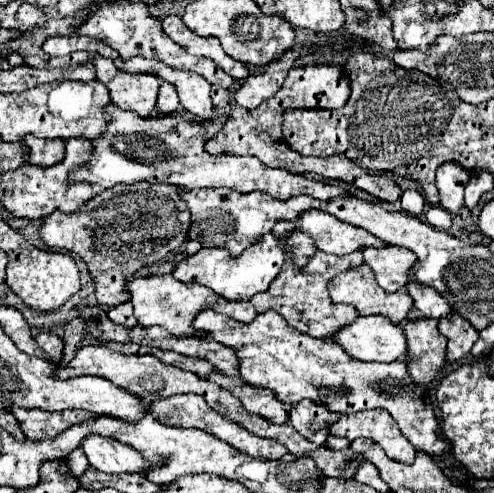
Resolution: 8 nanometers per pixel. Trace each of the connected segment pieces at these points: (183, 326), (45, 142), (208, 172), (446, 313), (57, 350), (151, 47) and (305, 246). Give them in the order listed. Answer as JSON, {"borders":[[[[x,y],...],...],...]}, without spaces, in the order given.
{"borders":[[[[172,275],[166,277],[138,277],[132,279],[126,285],[126,291],[130,291],[132,295],[132,305],[134,305],[134,317],[138,319],[140,325],[144,327],[152,327],[152,325],[160,325],[164,327],[168,333],[178,335],[178,337],[202,337],[204,333],[196,333],[196,329],[192,329],[192,321],[196,319],[198,313],[202,313],[204,309],[212,309],[216,313],[224,313],[230,315],[236,321],[254,321],[254,317],[258,315],[256,309],[246,301],[246,303],[232,303],[232,301],[224,301],[224,297],[216,297],[216,293],[212,293],[212,289],[204,289],[204,285],[188,285],[188,283],[180,283],[178,279],[174,279]]],[[[28,135],[24,143],[30,147],[30,163],[40,165],[40,167],[50,167],[56,165],[58,161],[64,159],[64,143],[62,141],[52,141],[52,139],[40,139]]],[[[108,105],[108,113],[110,113],[110,123],[108,129],[104,133],[104,137],[94,141],[94,153],[88,165],[80,167],[78,171],[72,173],[74,181],[86,181],[92,185],[98,185],[100,189],[108,189],[112,185],[118,183],[136,183],[136,181],[148,181],[148,183],[172,183],[172,185],[180,185],[186,189],[194,189],[194,187],[230,187],[236,189],[240,193],[250,193],[250,191],[260,191],[260,193],[268,193],[274,199],[290,199],[294,195],[310,195],[322,201],[330,201],[336,197],[350,197],[348,191],[344,191],[342,187],[336,185],[328,185],[322,181],[314,181],[308,175],[302,173],[292,173],[288,169],[272,169],[266,167],[260,159],[256,157],[238,157],[238,155],[210,155],[204,145],[206,145],[206,125],[204,123],[196,123],[196,121],[188,121],[184,115],[180,113],[170,113],[170,115],[156,115],[156,117],[140,117],[132,111],[122,111],[116,105]]],[[[408,283],[406,291],[414,299],[414,307],[418,311],[422,311],[424,317],[430,317],[430,319],[452,317],[450,305],[446,303],[446,299],[440,293],[436,293],[436,289],[420,285],[420,283]]],[[[40,333],[36,335],[36,345],[48,355],[50,361],[54,363],[60,363],[62,359],[62,339],[58,335],[52,335],[52,333]]],[[[112,1],[112,5],[100,5],[100,7],[92,9],[92,17],[88,17],[88,21],[84,21],[84,25],[80,25],[80,29],[76,33],[102,39],[114,51],[118,51],[122,61],[130,61],[132,57],[156,59],[174,69],[188,69],[188,71],[200,73],[200,75],[208,77],[210,83],[218,83],[224,89],[230,89],[234,85],[234,79],[228,73],[224,73],[220,67],[216,67],[210,59],[188,55],[184,47],[176,45],[164,33],[162,21],[150,13],[150,5],[132,5],[132,1]]],[[[296,231],[296,233],[292,233],[290,251],[292,251],[294,261],[296,261],[296,263],[302,267],[302,265],[306,265],[306,263],[308,263],[308,259],[314,255],[316,245],[312,243],[312,239],[310,239],[306,233]]]]}

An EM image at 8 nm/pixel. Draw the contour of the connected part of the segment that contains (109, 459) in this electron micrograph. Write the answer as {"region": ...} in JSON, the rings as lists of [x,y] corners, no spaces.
{"region":[[[86,437],[80,449],[88,457],[88,463],[104,473],[144,473],[148,469],[148,463],[130,445],[118,445],[118,441],[108,441],[108,437]]]}

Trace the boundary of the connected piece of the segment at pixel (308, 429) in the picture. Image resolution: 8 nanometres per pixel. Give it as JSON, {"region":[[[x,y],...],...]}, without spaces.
{"region":[[[300,401],[290,407],[290,425],[308,441],[322,445],[330,435],[330,425],[340,417],[340,413],[332,413],[314,401]]]}

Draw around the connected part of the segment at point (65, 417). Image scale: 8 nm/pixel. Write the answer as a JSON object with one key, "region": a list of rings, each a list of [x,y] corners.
{"region":[[[10,407],[14,417],[18,419],[24,435],[32,441],[40,439],[52,439],[70,425],[76,425],[80,421],[88,421],[84,411],[42,411],[42,409],[20,409]]]}

